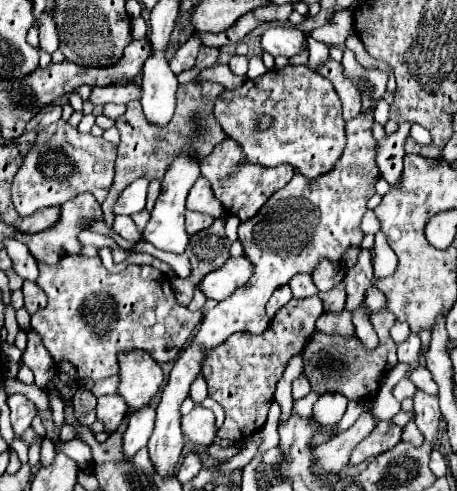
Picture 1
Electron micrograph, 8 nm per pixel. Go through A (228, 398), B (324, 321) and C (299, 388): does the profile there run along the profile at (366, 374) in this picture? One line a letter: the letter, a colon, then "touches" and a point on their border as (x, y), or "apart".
A: touches (307, 340)
B: touches (334, 334)
C: touches (308, 381)

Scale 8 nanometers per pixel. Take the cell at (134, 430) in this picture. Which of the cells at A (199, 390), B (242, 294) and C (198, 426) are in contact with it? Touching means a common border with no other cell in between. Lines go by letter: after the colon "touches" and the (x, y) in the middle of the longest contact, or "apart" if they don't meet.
A: apart
B: touches (153, 427)
C: apart

